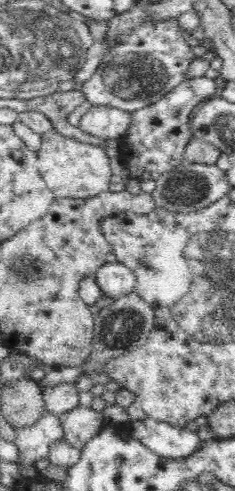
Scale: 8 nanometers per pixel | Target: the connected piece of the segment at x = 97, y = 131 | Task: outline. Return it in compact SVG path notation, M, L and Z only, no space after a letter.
M92 105L79 120L78 128L84 132L104 138L119 140L130 126L130 113L106 105Z

